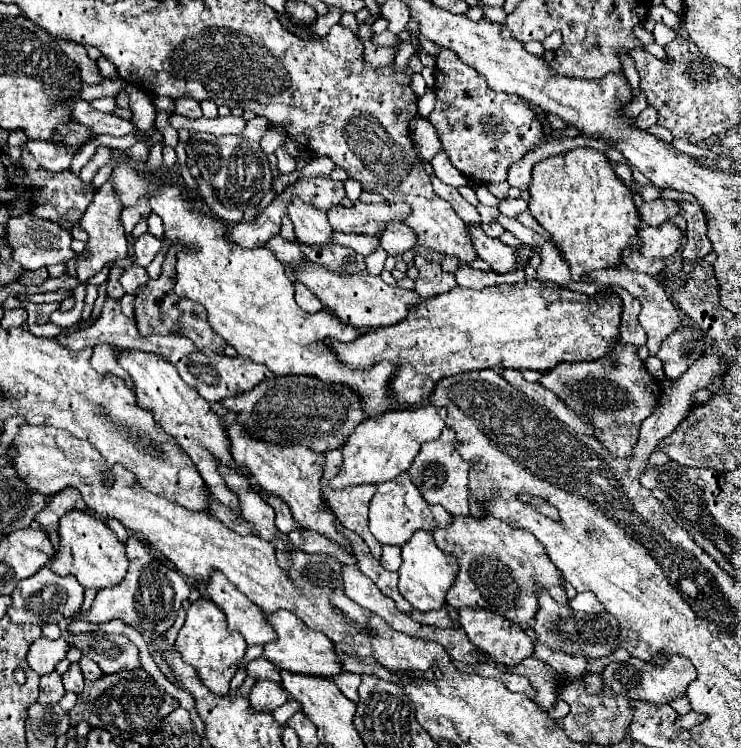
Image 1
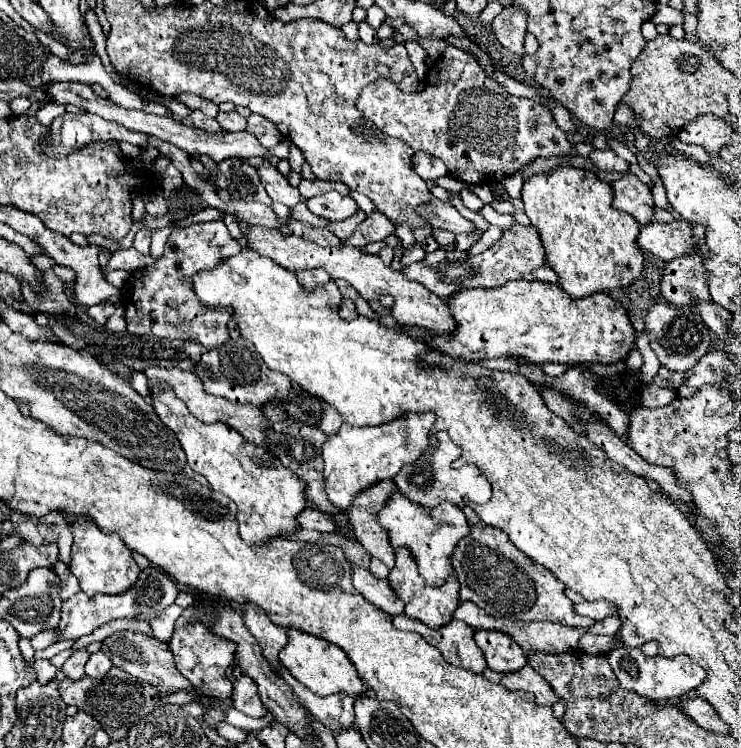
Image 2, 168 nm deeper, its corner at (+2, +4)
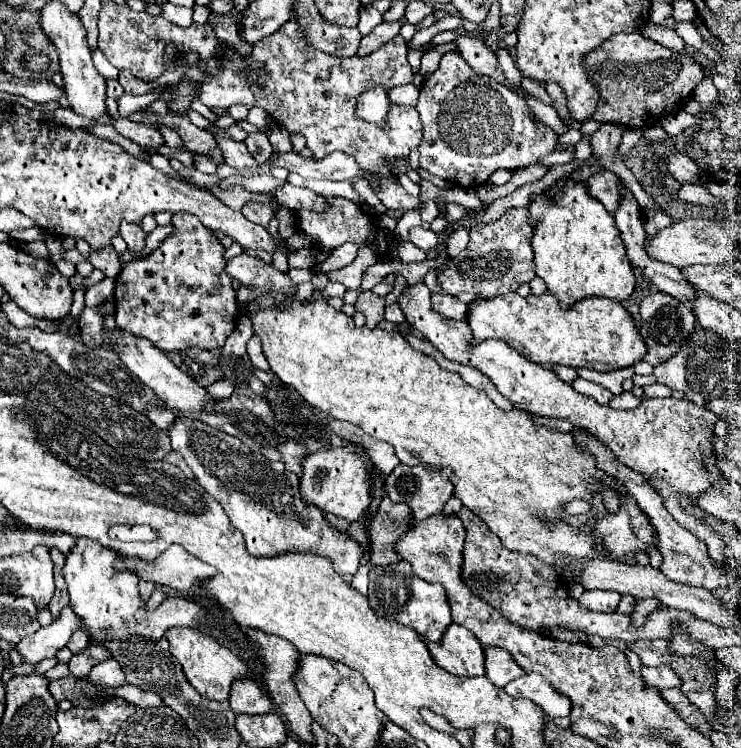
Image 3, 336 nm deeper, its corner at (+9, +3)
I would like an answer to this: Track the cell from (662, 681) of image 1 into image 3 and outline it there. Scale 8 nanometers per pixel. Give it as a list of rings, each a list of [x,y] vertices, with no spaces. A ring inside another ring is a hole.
[[[669,665],[663,667],[643,667],[641,669],[641,677],[645,679],[647,687],[655,687],[655,689],[667,689],[667,687],[679,687],[681,681],[675,675],[675,671]]]

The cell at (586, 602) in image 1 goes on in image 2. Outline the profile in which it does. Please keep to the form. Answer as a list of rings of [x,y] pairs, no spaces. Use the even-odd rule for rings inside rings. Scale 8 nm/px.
[[[596,600],[596,602],[580,602],[574,606],[574,610],[582,616],[588,616],[592,620],[602,620],[606,616],[616,614],[616,606],[606,602],[606,600]]]

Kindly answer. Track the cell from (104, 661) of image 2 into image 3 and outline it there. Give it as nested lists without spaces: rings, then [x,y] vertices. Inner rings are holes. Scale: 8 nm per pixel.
[[[107,659],[99,665],[95,665],[87,677],[89,681],[97,685],[107,685],[107,687],[121,687],[125,685],[125,673],[121,665],[115,659]]]

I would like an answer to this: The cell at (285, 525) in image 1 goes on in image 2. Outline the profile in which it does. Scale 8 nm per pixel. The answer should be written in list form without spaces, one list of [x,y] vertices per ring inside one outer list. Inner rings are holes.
[[[306,508],[306,512],[302,512],[302,516],[298,516],[298,526],[300,528],[312,528],[312,530],[320,530],[320,532],[336,532],[336,520],[332,516],[326,516],[320,510],[314,508]]]

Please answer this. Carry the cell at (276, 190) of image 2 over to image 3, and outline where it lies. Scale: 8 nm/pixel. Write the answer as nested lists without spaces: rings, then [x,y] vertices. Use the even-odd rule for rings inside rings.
[[[217,135],[215,139],[217,139],[217,145],[219,145],[227,165],[231,165],[235,169],[253,169],[253,167],[257,167],[255,159],[247,151],[245,143],[233,141],[229,135]]]

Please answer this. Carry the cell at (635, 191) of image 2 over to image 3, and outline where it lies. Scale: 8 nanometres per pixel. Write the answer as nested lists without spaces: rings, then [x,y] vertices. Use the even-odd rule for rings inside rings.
[[[611,171],[593,173],[585,185],[587,185],[589,195],[599,199],[609,213],[617,211],[619,201],[621,201],[621,189],[619,189],[619,179],[615,173]]]

